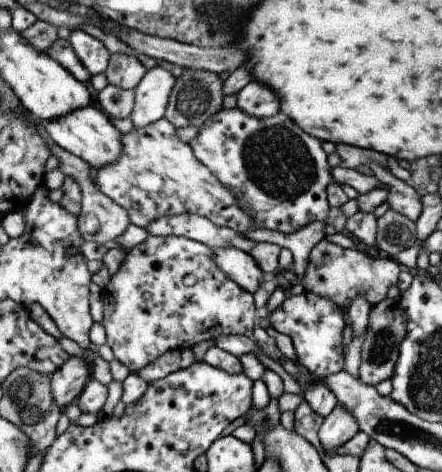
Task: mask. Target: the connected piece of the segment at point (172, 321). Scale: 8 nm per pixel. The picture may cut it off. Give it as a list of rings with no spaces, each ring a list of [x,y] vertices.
[[[149,236],[126,252],[124,266],[110,277],[102,289],[103,322],[107,344],[117,361],[131,373],[147,367],[159,355],[175,349],[193,349],[201,341],[220,336],[241,335],[253,338],[259,314],[253,294],[234,283],[213,261],[213,248],[197,241],[175,236]]]

